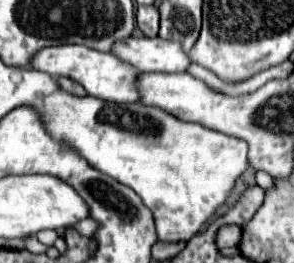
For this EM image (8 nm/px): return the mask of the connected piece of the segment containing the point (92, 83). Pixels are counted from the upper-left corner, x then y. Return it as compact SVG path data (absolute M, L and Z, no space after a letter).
M85 45L47 47L47 49L39 49L39 53L31 59L31 67L37 71L43 71L43 73L49 73L53 77L75 79L75 83L85 87L87 95L99 97L103 101L115 101L115 103L139 101L139 93L135 87L137 69L133 65L127 65L125 61L117 59L111 53L99 53L95 49L87 49Z

